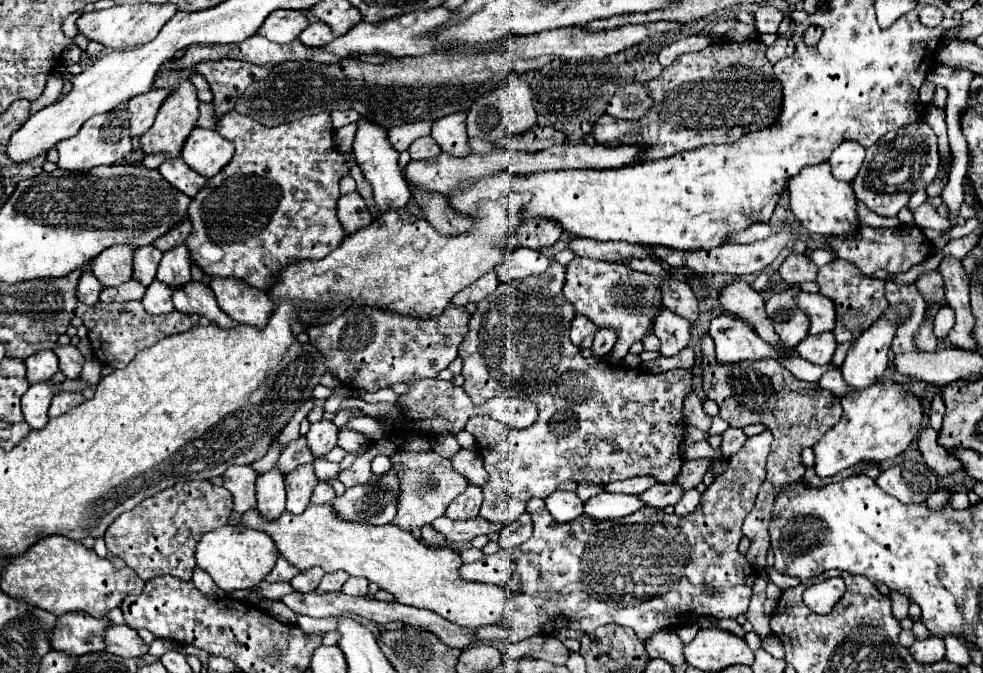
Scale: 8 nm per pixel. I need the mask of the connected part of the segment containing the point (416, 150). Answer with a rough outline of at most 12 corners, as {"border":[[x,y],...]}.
{"border":[[428,135],[408,147],[414,161],[440,155],[440,145]]}

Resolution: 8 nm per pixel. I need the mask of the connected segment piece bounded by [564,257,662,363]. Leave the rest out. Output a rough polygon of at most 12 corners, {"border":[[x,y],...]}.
{"border":[[576,257],[564,297],[616,327],[620,363],[650,329],[660,279]]}

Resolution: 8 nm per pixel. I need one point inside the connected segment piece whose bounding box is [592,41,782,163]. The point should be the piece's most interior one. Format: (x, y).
(715, 95)

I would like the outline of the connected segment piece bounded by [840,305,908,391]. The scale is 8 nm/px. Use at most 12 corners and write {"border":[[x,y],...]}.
{"border":[[906,305],[890,307],[856,339],[842,367],[846,385],[874,385]]}

